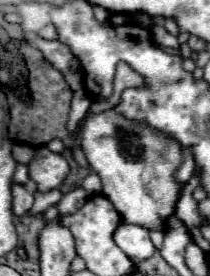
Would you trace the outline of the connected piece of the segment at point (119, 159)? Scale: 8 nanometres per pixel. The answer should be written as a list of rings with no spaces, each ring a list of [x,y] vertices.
[[[101,111],[97,115],[87,113],[81,123],[81,149],[89,161],[89,165],[97,171],[103,183],[103,195],[115,205],[125,223],[135,223],[147,229],[165,231],[165,219],[173,215],[175,203],[179,201],[179,187],[175,183],[175,173],[181,167],[183,151],[177,141],[167,135],[149,129],[143,121],[129,121],[121,117],[117,111]]]

